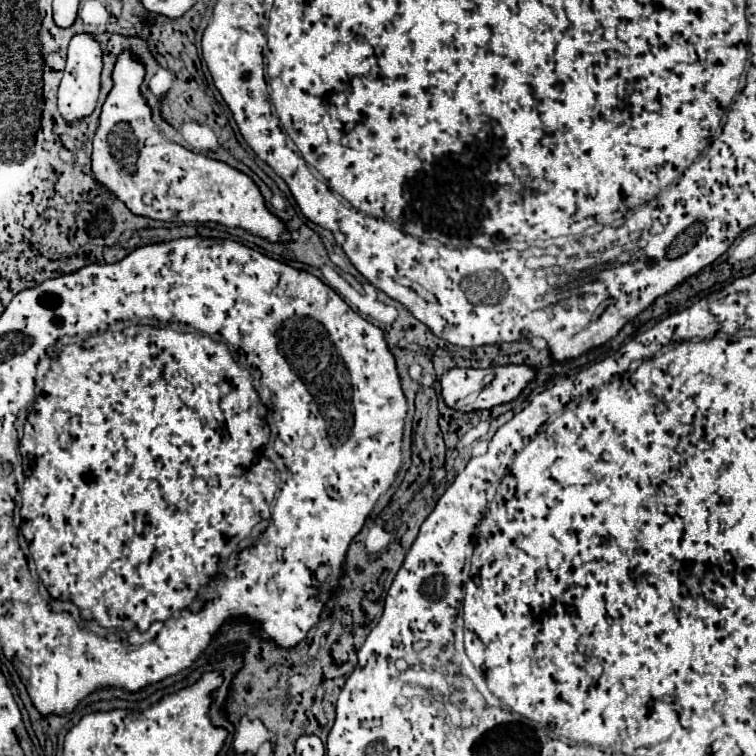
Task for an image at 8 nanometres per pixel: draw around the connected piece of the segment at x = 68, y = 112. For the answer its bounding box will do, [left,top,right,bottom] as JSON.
[58,33,102,125]

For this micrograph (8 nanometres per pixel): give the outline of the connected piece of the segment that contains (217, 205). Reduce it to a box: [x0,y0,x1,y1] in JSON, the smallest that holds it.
[92,51,290,241]

